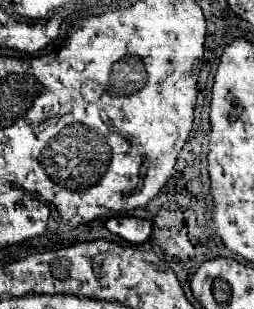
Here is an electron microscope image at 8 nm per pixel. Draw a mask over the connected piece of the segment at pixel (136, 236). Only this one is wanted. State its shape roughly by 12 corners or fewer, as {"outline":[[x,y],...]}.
{"outline":[[117,215],[107,229],[129,243],[145,243],[151,221]]}

